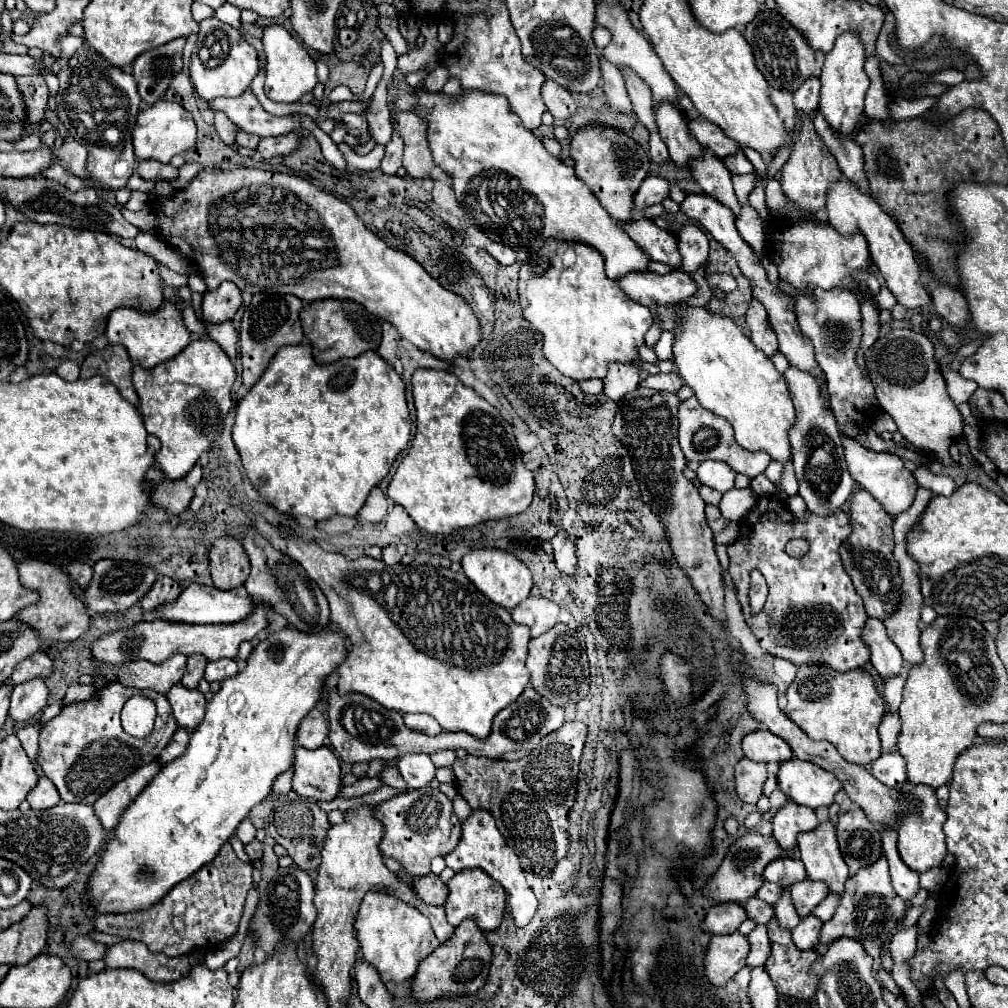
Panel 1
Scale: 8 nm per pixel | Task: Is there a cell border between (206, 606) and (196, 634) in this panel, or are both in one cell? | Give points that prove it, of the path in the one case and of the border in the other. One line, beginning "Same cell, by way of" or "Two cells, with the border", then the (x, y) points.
Two cells, with the border (154, 615), (169, 621), (195, 625), (231, 624), (246, 619), (255, 610), (258, 602)

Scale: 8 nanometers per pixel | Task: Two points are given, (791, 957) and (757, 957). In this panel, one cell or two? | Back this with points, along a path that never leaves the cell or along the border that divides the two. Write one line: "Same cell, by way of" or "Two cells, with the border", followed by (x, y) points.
Two cells, with the border (764, 966), (767, 962), (767, 959), (771, 956), (771, 946), (769, 936), (767, 935), (766, 925)

